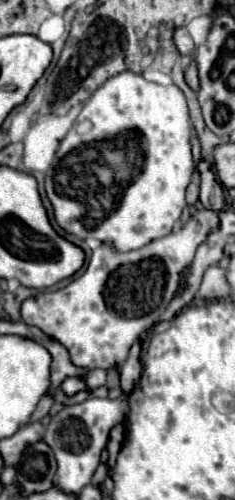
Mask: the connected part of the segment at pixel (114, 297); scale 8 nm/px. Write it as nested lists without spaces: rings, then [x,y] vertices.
[[[200,208],[182,228],[174,228],[168,236],[152,240],[134,252],[114,252],[110,244],[102,244],[92,252],[84,274],[74,278],[72,284],[28,298],[22,304],[22,320],[64,344],[76,366],[86,370],[118,368],[136,338],[164,314],[180,286],[182,272],[194,260],[198,244],[218,228],[218,212]]]

